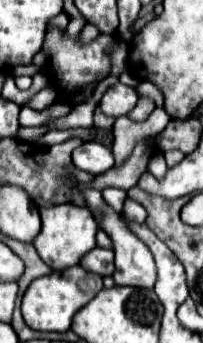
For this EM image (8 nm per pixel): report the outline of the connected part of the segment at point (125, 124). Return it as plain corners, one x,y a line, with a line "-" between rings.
156,107
144,123
130,121
128,117
116,119
116,123
112,127
112,133
114,133
112,153
114,153
114,161
116,161
114,167
120,167
128,159
128,155
132,153
132,149
138,141
160,133
168,125
168,121
170,121
170,117
162,107

